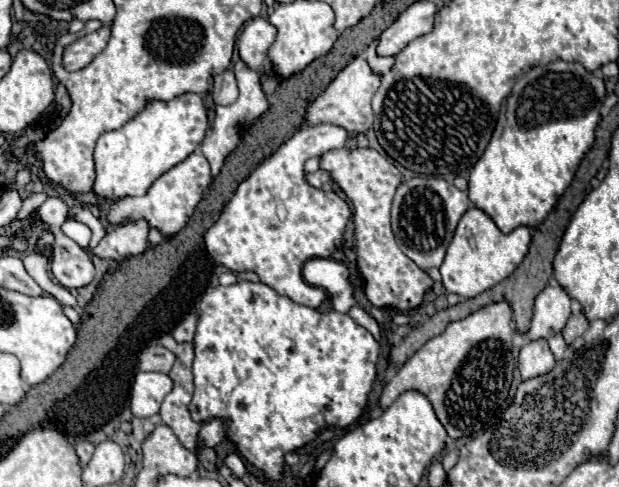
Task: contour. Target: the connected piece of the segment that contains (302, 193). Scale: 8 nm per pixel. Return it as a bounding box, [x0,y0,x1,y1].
[204,124,352,308]

